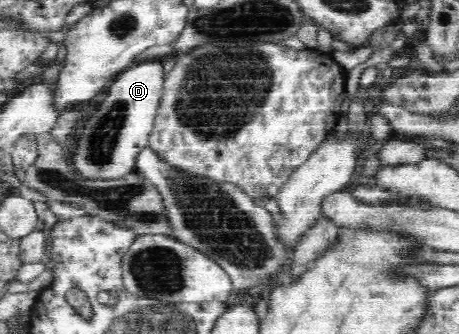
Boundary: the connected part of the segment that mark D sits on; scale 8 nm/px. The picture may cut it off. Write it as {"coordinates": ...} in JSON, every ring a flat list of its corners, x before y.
{"coordinates":[[154,59,134,63,131,67,126,67,110,82,109,92,105,99,98,104,86,118,84,124,76,134,77,150,71,153,74,166,86,178,118,178,128,174,134,168,134,160,140,152,140,148,146,146,149,134,153,129,153,122,156,110,162,98,164,90,164,64]]}

